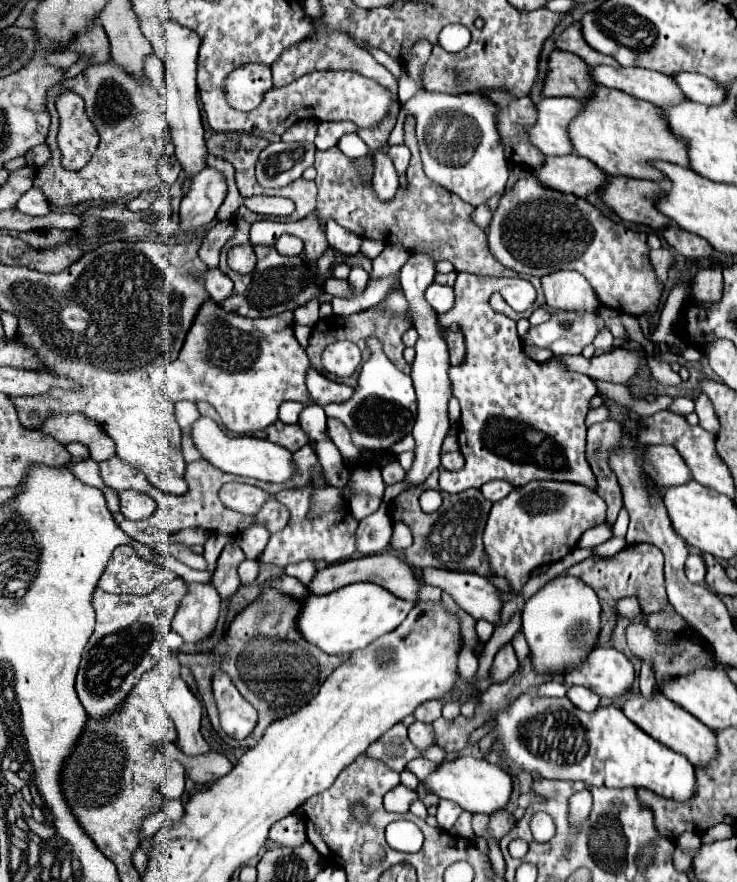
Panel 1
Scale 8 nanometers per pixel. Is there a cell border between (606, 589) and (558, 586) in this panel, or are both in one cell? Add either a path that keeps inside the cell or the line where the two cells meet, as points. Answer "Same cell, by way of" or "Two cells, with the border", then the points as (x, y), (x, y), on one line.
Two cells, with the border (564, 574), (583, 580), (598, 595), (602, 607), (602, 627), (598, 646)

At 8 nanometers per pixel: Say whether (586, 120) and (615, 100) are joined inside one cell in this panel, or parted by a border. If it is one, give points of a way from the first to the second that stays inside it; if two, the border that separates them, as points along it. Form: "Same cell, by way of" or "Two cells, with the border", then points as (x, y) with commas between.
Same cell, by way of (600, 111)

